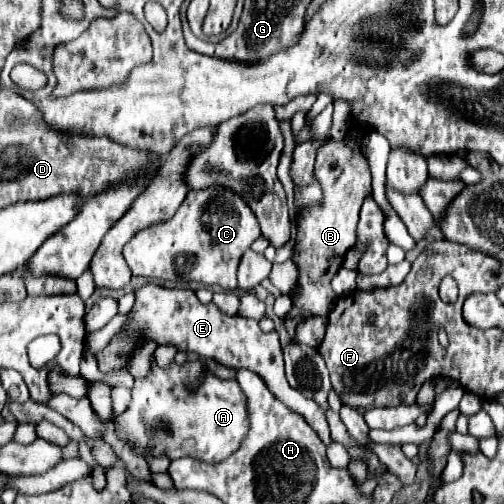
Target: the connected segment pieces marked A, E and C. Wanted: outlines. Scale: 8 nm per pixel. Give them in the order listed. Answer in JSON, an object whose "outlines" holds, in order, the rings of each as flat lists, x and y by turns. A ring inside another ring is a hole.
{"outlines":[[[200,361,194,363,184,363,184,365,176,365,172,363,172,367,168,371,160,369,154,363,152,375,148,375,146,379,136,379,136,385,132,389,132,403,128,407,126,413,116,417,116,433,128,441,132,445,132,449,138,455,168,455,170,459,178,459,178,457,196,457,202,459,206,463,218,463,224,461,226,457,230,457,230,453,234,453,234,449,238,449,238,445,242,443,242,437,248,433,246,429,246,397,242,397,242,391,238,389,236,381,222,381,218,377,214,377,212,373,206,373,204,381,200,383,196,393,190,393,184,385,198,381,202,373,202,365]],[[146,283,140,289,136,289,134,295,136,301,130,311,128,323,110,339,110,343,102,351,96,353,100,373,126,369,128,359,140,341,154,341,156,345,174,345,178,351,198,353,204,359,216,359,224,367,254,371,262,377,262,381,274,393,274,397,278,397,290,411,302,415,308,421,308,425,322,437,324,445,332,441,324,411,314,401,302,397,302,393,288,385,276,331,264,333,258,327,258,321,254,319,246,319,240,315,224,315,214,303,202,305,190,289,164,289,154,283]],[[228,187,192,189,176,215,138,231,124,247,124,259,136,277,198,281,236,289,236,269,242,253,260,237,260,225,246,201]]]}

